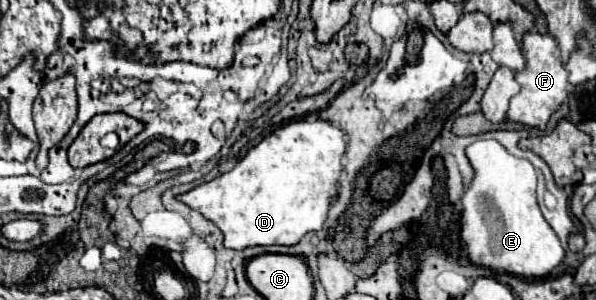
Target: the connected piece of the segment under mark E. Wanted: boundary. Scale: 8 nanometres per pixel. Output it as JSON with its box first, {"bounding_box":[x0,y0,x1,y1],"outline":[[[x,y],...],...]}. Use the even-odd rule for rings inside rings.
{"bounding_box":[461,141,565,279],"outline":[[[475,141],[467,147],[467,157],[475,169],[475,179],[465,191],[463,217],[461,217],[461,239],[467,245],[467,255],[473,265],[491,267],[495,271],[507,271],[525,279],[543,279],[555,267],[559,267],[565,259],[565,249],[561,247],[559,237],[551,229],[551,225],[543,219],[541,209],[537,205],[535,189],[537,189],[537,173],[527,159],[519,159],[511,155],[497,141]]]}

